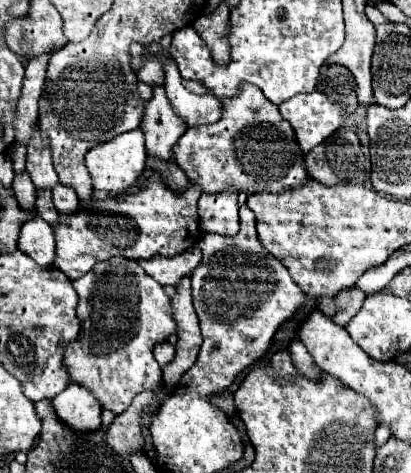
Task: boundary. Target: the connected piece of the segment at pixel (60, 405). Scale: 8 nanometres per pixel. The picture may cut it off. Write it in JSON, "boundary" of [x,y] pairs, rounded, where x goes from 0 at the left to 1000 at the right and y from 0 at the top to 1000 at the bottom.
{"boundary":[[[192,812],[163,816],[124,854],[139,884],[182,913],[231,913],[246,901],[246,854]]]}

